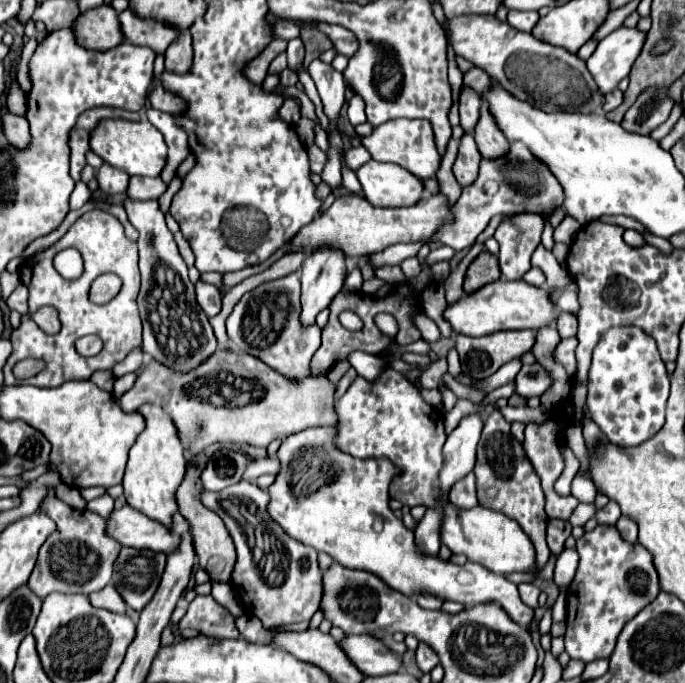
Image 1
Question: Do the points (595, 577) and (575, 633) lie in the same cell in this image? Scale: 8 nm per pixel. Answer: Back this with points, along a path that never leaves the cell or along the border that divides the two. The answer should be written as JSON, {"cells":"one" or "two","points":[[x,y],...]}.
{"cells":"one","points":[[581,605]]}

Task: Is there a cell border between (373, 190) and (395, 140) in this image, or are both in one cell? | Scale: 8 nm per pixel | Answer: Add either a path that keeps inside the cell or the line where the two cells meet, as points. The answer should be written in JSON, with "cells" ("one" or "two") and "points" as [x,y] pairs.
{"cells":"two","points":[[372,160],[380,163],[395,163],[397,166],[404,167],[412,175],[423,180]]}

